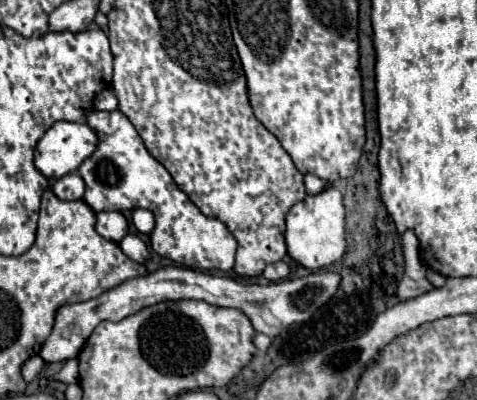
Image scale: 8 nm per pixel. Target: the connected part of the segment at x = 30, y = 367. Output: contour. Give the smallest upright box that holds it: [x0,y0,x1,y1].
[23,355,43,383]

